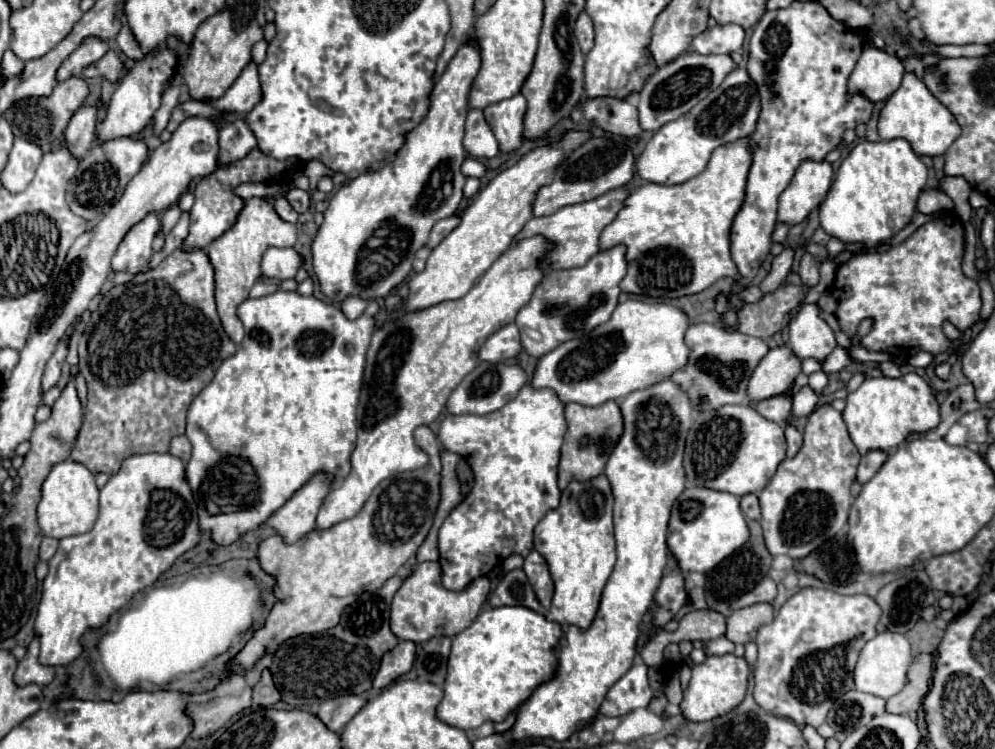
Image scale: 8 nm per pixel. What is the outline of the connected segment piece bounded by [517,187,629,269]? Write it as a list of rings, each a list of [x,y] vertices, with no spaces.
[[[613,189],[597,199],[577,203],[577,205],[567,205],[561,211],[547,215],[547,217],[533,217],[523,231],[517,235],[517,239],[533,237],[533,235],[545,235],[549,241],[557,245],[557,249],[549,255],[549,269],[571,269],[571,267],[583,267],[597,251],[599,251],[599,235],[601,231],[617,217],[617,213],[623,209],[625,199],[629,197],[629,189]]]

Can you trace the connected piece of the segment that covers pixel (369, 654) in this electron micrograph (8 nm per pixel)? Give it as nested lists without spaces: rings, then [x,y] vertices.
[[[395,575],[381,589],[363,593],[353,605],[345,607],[337,627],[315,635],[299,635],[295,639],[287,639],[275,651],[269,671],[285,703],[291,707],[311,707],[333,699],[343,691],[359,695],[371,689],[371,681],[377,675],[381,657],[399,643],[399,639],[389,629],[389,607],[403,579],[405,577]]]

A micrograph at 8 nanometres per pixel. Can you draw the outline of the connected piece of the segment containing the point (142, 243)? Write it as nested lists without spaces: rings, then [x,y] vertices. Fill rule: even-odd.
[[[149,213],[145,219],[141,219],[139,223],[135,223],[127,235],[123,237],[123,241],[119,243],[115,255],[113,255],[113,271],[129,271],[129,273],[137,273],[139,269],[143,269],[151,255],[151,243],[159,231],[161,223],[157,219],[155,213]]]

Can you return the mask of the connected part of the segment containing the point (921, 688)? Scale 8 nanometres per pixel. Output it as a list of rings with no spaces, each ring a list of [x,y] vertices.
[[[921,653],[909,667],[909,675],[907,675],[907,683],[903,691],[899,691],[895,697],[887,701],[887,711],[897,713],[897,715],[915,713],[919,705],[923,703],[925,695],[929,693],[933,669],[935,669],[933,655]]]

